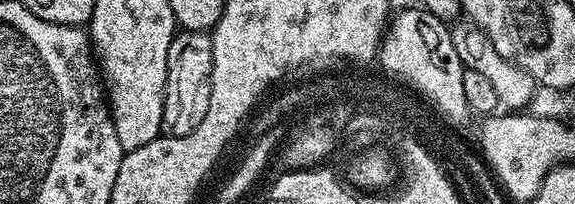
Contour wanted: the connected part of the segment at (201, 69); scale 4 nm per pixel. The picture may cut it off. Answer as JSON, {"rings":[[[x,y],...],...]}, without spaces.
{"rings":[[[179,30],[172,45],[168,45],[168,77],[164,89],[162,130],[171,139],[192,133],[208,113],[210,86],[212,85],[213,38],[204,31]]]}

